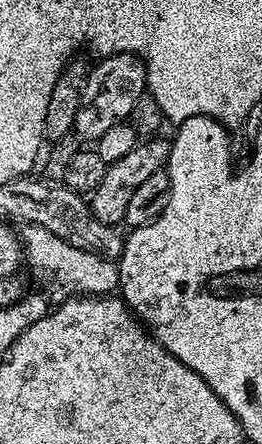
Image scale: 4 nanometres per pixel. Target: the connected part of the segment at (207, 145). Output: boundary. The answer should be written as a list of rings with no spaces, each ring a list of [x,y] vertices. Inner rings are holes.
[[[197,114],[179,123],[175,130],[177,132],[172,137],[166,165],[169,176],[168,198],[174,198],[174,190],[222,190],[222,182],[230,182],[230,178],[238,173],[236,164],[230,167],[230,174],[222,174],[222,170],[218,170],[218,166],[222,166],[222,158],[226,158],[226,162],[234,158],[227,127],[223,123]],[[178,170],[182,170],[182,174],[178,174]],[[206,170],[214,170],[214,174],[206,174]]]

